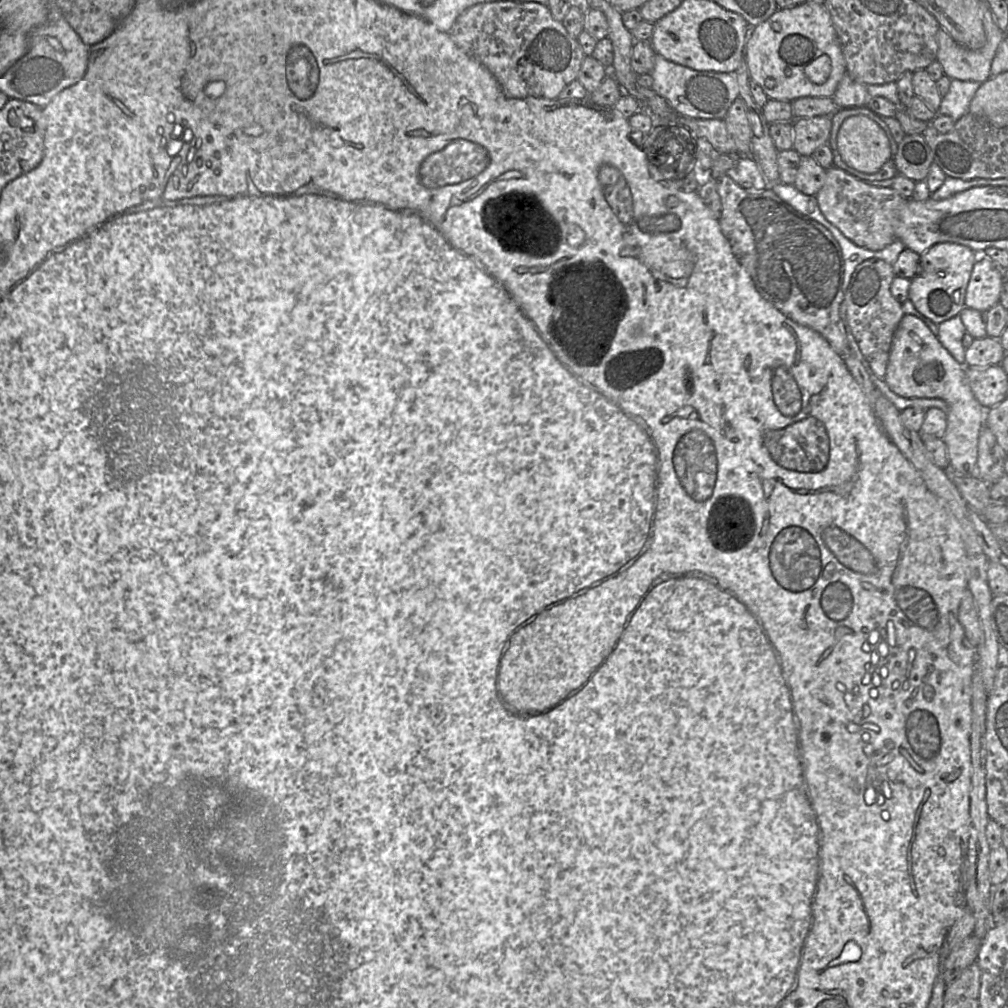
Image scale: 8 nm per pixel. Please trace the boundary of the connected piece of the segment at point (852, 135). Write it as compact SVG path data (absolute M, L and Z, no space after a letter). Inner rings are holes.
M863 115L846 119L837 134L837 150L851 168L876 173L891 159L891 145L882 128Z

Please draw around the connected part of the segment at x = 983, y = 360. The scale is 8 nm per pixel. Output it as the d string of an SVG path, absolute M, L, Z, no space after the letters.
M987 336L974 339L965 351L965 365L978 368L1000 365L1006 353L999 338Z

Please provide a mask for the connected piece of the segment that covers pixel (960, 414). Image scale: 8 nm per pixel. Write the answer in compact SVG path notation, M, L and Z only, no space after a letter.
M905 314L894 334L886 374L883 379L891 391L904 398L939 398L948 405L947 427L943 436L952 476L977 476L978 444L986 423L986 411L974 396L966 376L966 366L959 364L928 326L917 317Z

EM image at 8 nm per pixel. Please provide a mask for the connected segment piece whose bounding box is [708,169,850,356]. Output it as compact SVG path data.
M710 169L708 176L716 184L721 200L721 231L733 254L749 273L757 292L786 317L819 333L838 355L849 355L849 342L839 316L839 308L844 299L844 259L841 248L830 231L795 210L768 187L762 191L747 191L721 171Z

